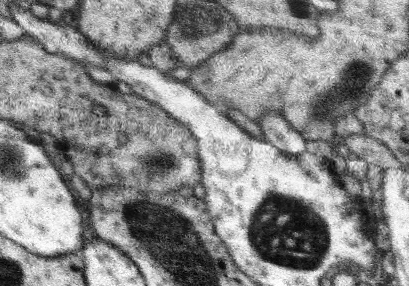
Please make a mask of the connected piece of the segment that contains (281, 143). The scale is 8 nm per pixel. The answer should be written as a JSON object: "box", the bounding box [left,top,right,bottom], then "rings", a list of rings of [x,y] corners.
{"box":[258,113,306,155],"rings":[[[268,113],[258,124],[262,136],[268,143],[288,155],[302,155],[306,152],[304,137],[295,131],[280,115]]]}

